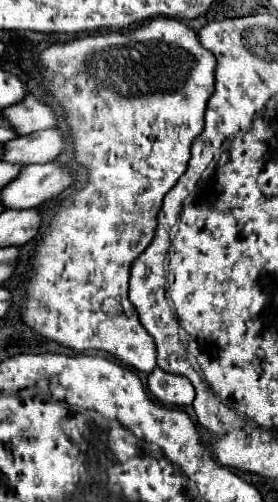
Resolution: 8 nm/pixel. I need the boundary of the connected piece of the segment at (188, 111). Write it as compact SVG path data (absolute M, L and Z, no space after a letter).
M155 17L149 23L129 31L129 33L105 33L105 35L87 35L69 43L57 43L51 45L41 53L41 63L45 67L45 87L59 99L61 107L67 111L67 123L73 133L75 141L75 153L77 161L89 169L89 183L85 189L79 189L73 193L73 197L65 199L55 213L55 219L51 221L43 243L37 247L35 259L33 259L33 273L29 275L29 283L25 285L27 289L27 301L23 305L23 321L39 335L57 341L65 347L71 347L75 351L87 351L87 349L97 349L113 355L117 361L123 365L141 371L141 373L151 373L157 363L155 363L155 343L153 337L145 331L141 325L137 311L131 307L127 299L127 287L129 287L129 277L131 277L131 263L149 247L149 243L155 237L155 227L157 227L157 211L161 211L163 197L167 191L177 183L177 179L185 173L187 163L189 163L189 149L195 137L203 129L203 113L205 113L205 103L209 95L213 93L213 71L215 71L215 57L201 45L197 33L189 29L183 21L169 19L169 17Z

